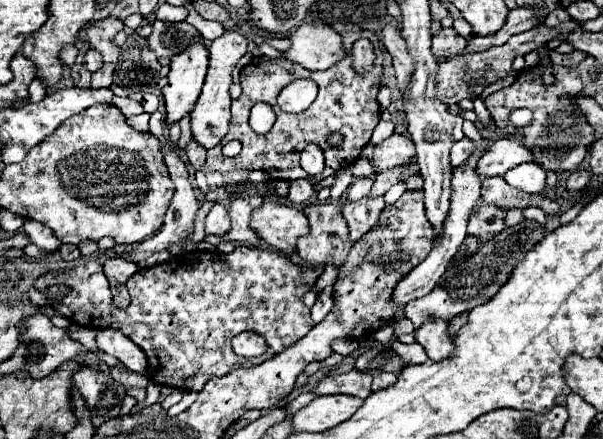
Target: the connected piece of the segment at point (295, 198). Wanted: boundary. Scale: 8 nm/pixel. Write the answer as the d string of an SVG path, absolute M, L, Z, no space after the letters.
M303 179L303 181L291 181L289 183L289 195L287 197L293 203L305 203L313 193L315 193L315 187Z

